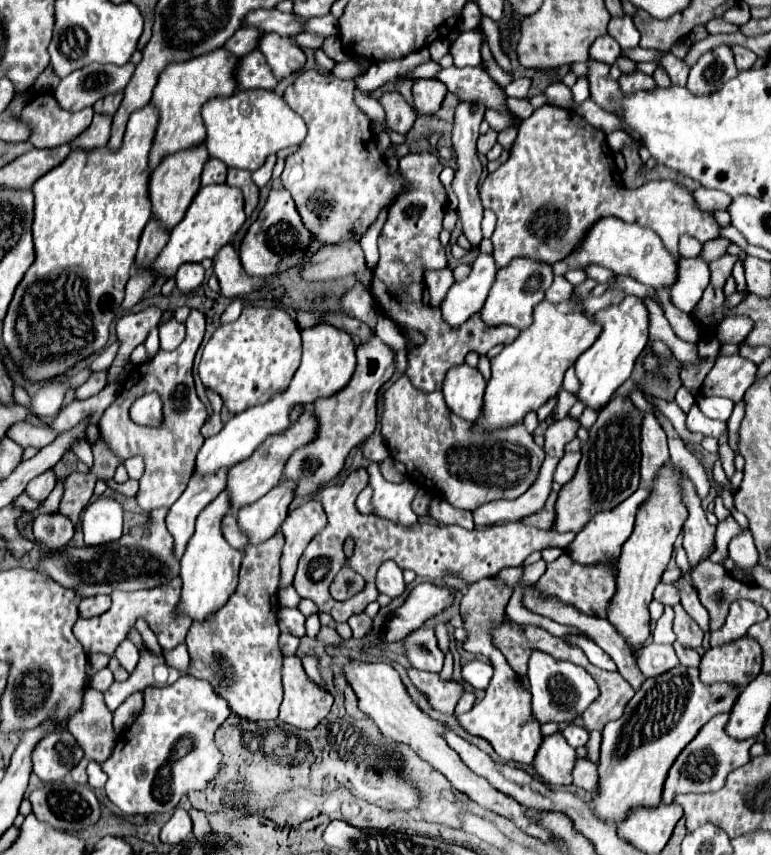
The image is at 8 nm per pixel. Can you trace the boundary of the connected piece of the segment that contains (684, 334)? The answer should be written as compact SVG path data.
M660 288L658 290L658 296L660 296L660 302L662 302L662 308L664 308L664 314L666 314L666 320L670 322L674 334L684 340L684 342L690 342L690 344L696 344L698 338L700 338L700 328L692 322L692 318L680 310L676 310L668 298L668 292L670 288Z

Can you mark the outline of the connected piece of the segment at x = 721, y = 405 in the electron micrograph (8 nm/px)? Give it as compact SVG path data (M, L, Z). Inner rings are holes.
M698 398L696 404L704 416L708 416L712 420L722 420L722 422L726 422L730 418L732 408L734 408L734 402L730 402L726 398Z

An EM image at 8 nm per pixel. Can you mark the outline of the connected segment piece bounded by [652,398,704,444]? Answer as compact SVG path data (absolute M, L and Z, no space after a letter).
M652 398L652 400L656 400L656 404L660 406L660 410L664 412L664 416L672 422L672 426L676 428L676 432L680 434L680 438L686 438L686 440L690 440L690 442L696 442L696 444L700 444L700 440L704 438L702 434L692 434L692 432L688 432L686 430L686 414L678 408L678 404L676 402L666 402L666 400L660 400L660 398Z

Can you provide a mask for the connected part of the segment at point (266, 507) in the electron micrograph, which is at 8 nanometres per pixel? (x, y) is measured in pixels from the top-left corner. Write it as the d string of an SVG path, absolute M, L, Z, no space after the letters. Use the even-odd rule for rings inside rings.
M282 480L254 504L240 508L238 522L240 528L248 532L250 544L262 544L280 530L288 516L288 506L294 500L294 492L296 484L292 480Z

